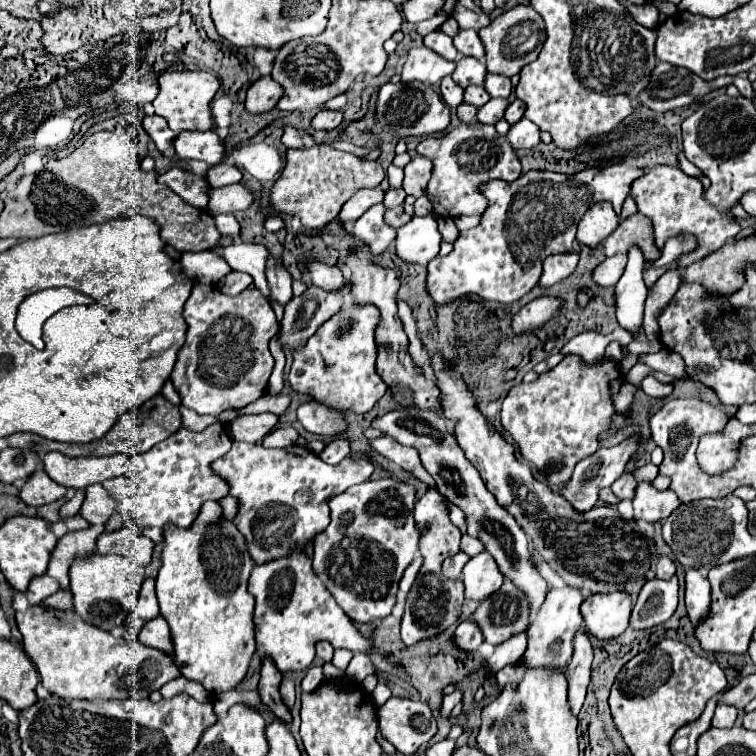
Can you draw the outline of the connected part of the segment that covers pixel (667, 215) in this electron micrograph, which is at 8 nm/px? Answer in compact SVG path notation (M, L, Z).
M658 166L650 168L642 178L638 178L632 184L632 198L638 204L638 212L648 216L654 224L654 240L662 248L664 242L672 236L678 234L694 234L698 236L700 248L684 254L676 264L680 266L690 266L698 258L704 258L706 254L718 250L722 244L726 244L730 238L734 238L740 232L740 224L736 218L728 212L720 212L716 206L708 204L702 198L702 184L700 180L686 176L678 168L668 168L668 166Z

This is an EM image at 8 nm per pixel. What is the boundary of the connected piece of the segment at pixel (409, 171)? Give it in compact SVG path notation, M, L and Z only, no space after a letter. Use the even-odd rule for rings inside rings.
M410 150L410 162L404 168L406 176L404 176L404 190L408 194L412 194L414 198L420 198L426 194L426 186L430 180L430 172L432 172L432 162L422 158L416 150Z

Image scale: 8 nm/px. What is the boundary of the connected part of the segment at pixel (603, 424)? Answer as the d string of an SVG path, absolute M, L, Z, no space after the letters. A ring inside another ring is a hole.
M570 354L556 368L552 368L550 372L540 374L540 378L536 382L516 384L508 392L508 396L502 402L502 426L514 438L520 454L526 460L534 462L534 466L538 470L546 472L548 484L568 482L570 476L572 476L574 466L582 458L596 452L598 434L608 428L610 416L614 414L614 408L610 406L610 394L614 394L614 390L618 390L618 386L622 384L622 378L624 378L622 372L610 360L602 360L602 362L596 362L596 364L586 364L578 356Z

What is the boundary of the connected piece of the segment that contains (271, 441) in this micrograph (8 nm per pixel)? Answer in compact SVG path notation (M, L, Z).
M286 426L286 428L278 428L272 434L268 434L262 444L266 448L282 448L282 446L295 444L298 438L298 432L294 428L290 428L290 426Z

